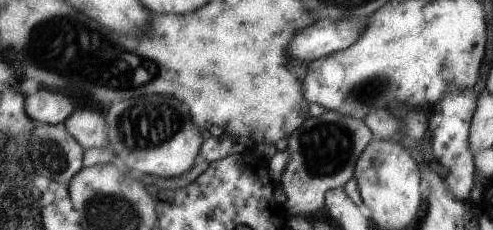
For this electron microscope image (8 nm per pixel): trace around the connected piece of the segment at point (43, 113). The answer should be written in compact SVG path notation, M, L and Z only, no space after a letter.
M47 87L27 99L27 109L31 118L45 124L66 122L77 111L69 95Z

